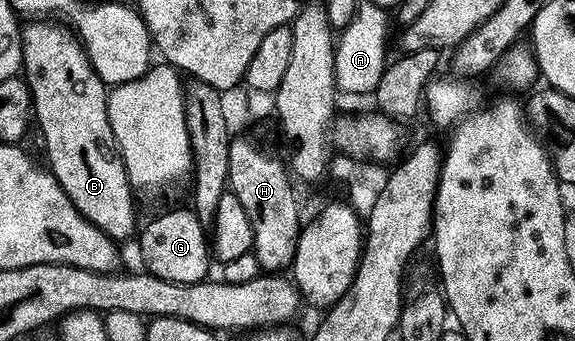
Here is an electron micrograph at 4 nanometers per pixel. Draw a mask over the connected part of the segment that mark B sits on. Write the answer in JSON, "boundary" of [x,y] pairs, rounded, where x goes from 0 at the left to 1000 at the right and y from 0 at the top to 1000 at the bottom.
{"boundary":[[[50,59],[37,79],[40,229],[50,252],[61,370],[71,378],[71,405],[78,413],[78,452],[85,460],[83,496],[110,551],[110,563],[117,563],[127,607],[153,651],[165,657],[165,669],[198,704],[224,698],[230,686],[233,695],[242,663],[238,616],[231,607],[235,557],[224,537],[223,504],[217,501],[193,364],[188,361],[186,255],[162,208],[162,191],[139,111],[118,73],[104,76],[99,65],[104,62]]]}

